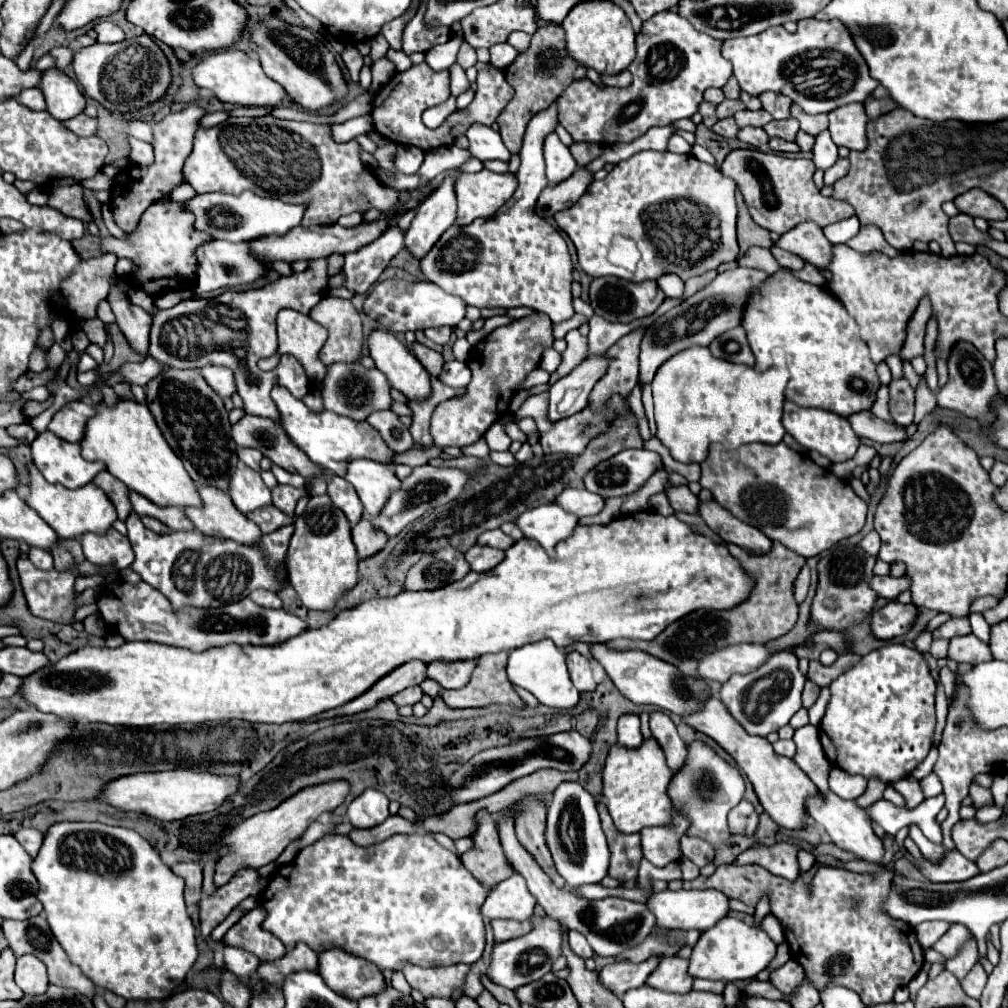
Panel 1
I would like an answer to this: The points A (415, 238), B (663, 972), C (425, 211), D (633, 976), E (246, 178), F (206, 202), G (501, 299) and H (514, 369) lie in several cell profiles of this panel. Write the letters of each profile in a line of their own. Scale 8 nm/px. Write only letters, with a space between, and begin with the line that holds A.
A C
B
D
E
F
G
H

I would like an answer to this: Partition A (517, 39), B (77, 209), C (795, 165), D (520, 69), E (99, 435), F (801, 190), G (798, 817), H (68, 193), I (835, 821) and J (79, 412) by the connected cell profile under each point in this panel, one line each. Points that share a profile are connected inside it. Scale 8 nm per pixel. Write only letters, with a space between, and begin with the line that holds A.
A
B H
C F
D
E
G
I
J

